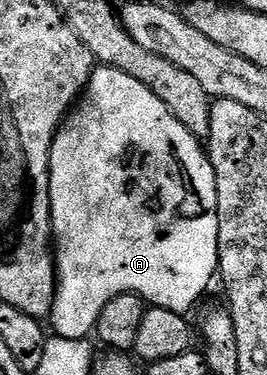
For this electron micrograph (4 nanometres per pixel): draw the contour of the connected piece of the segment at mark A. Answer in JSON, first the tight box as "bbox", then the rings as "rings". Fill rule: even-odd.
{"bbox":[49,66,219,340],"rings":[[[104,66],[94,67],[89,85],[81,93],[75,107],[65,117],[65,122],[57,132],[51,146],[51,162],[49,163],[49,189],[51,190],[51,218],[53,219],[53,242],[57,262],[57,293],[53,303],[51,317],[52,331],[63,338],[83,340],[94,335],[99,314],[103,314],[103,306],[111,302],[111,298],[119,298],[119,294],[133,292],[145,299],[146,305],[163,310],[171,310],[182,314],[189,311],[201,300],[201,295],[212,286],[219,272],[219,206],[215,190],[215,170],[209,161],[209,153],[202,141],[179,122],[155,98],[153,91],[143,82],[135,82],[131,74],[123,74],[123,70],[115,70]]]}

